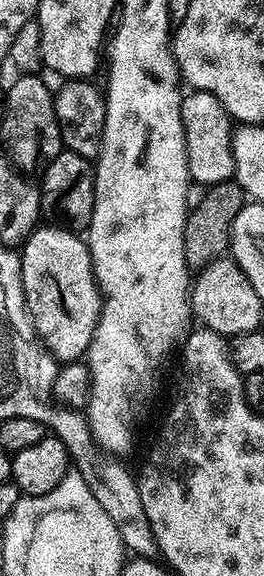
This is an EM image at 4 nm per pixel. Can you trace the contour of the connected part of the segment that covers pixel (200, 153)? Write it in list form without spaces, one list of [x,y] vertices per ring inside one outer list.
[[[190,90],[181,96],[181,116],[185,134],[185,156],[189,166],[189,177],[194,183],[201,183],[206,189],[216,183],[228,183],[234,178],[233,133],[234,120],[230,119],[227,109],[206,91]]]

